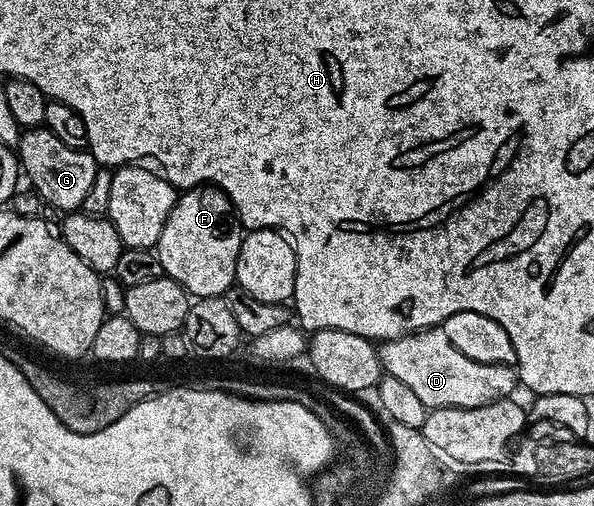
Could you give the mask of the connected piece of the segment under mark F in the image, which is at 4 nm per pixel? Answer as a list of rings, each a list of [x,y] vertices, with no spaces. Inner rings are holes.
[[[200,184],[176,197],[173,212],[165,220],[157,253],[164,275],[182,286],[195,298],[218,298],[236,285],[237,260],[243,243],[244,228],[235,215],[224,190]]]

